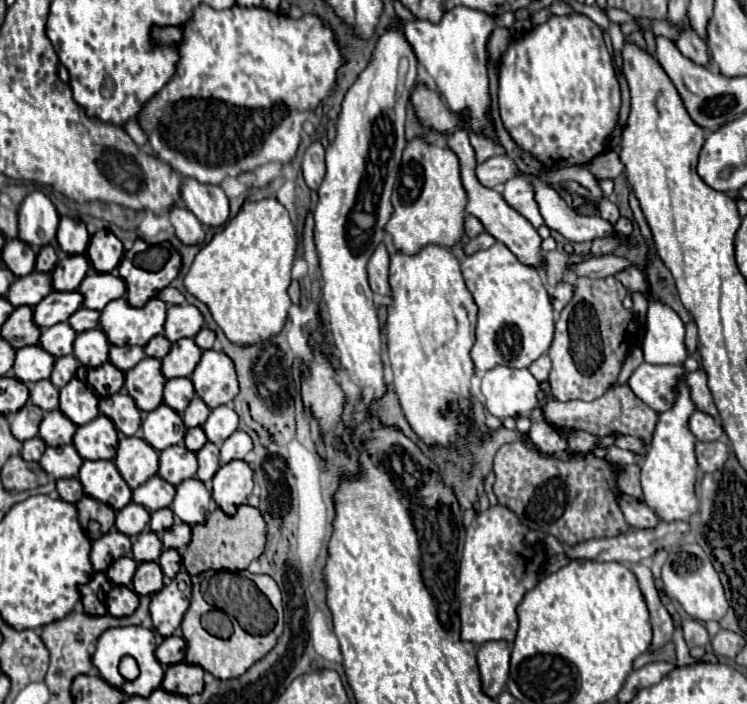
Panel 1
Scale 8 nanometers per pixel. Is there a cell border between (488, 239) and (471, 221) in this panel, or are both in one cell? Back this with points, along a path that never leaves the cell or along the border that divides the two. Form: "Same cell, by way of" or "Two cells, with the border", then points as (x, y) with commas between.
Two cells, with the border (470, 239), (476, 238), (476, 236), (479, 236), (480, 234), (482, 234), (482, 232), (485, 231)

